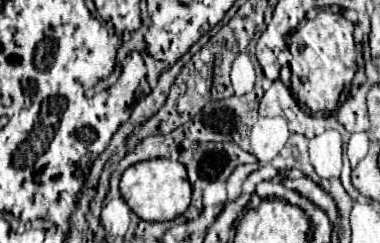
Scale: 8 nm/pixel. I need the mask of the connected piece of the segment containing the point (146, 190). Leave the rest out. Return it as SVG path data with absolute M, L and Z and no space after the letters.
M154 158L146 162L136 162L124 170L120 178L120 194L134 214L148 222L174 220L184 214L190 204L190 182L186 178L186 168L180 162L168 158Z

